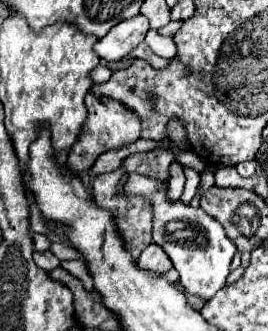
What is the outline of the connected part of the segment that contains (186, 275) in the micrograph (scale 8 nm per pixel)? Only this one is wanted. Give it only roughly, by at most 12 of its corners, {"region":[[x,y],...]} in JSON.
{"region":[[131,172],[153,242],[181,286],[211,300],[237,252],[203,208],[169,202],[167,180]]}

